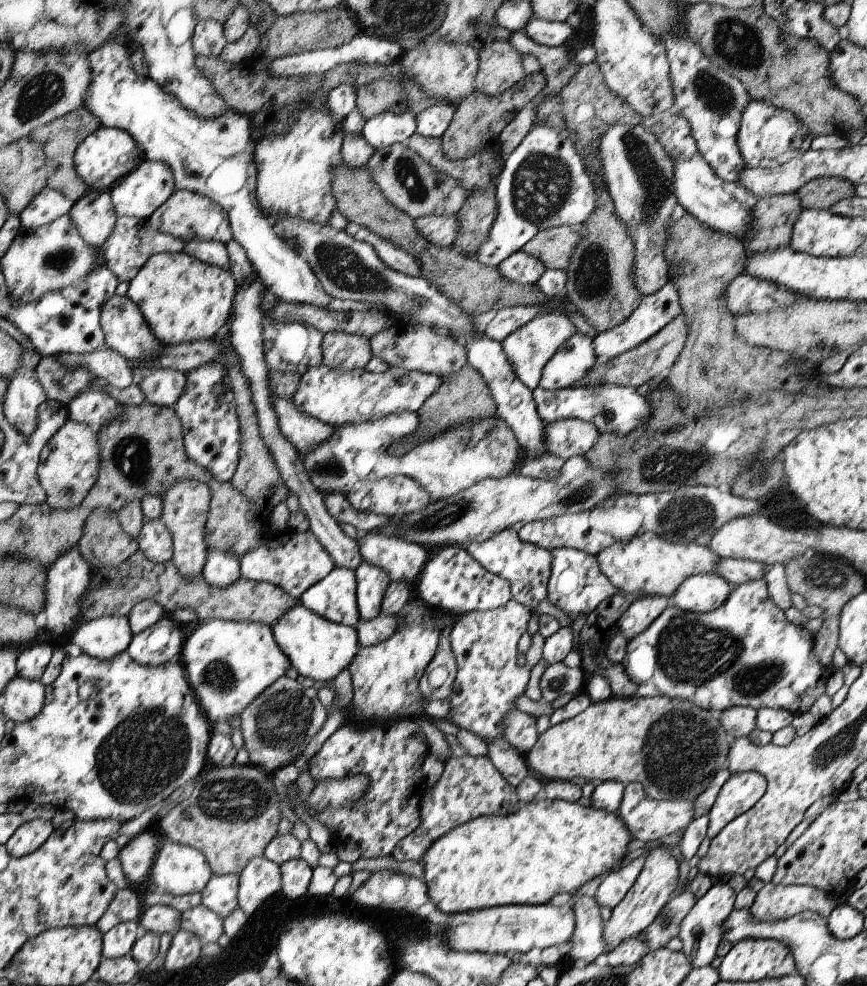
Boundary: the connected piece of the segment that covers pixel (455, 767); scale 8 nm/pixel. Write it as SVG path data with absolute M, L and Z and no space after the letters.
M452 756L444 762L440 778L422 799L419 806L421 816L418 828L400 840L391 855L398 862L412 860L422 864L428 848L453 828L481 816L510 816L518 812L521 806L516 788L508 784L487 756Z

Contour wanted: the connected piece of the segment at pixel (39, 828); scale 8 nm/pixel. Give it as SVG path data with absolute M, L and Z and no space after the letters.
M34 819L23 824L5 845L13 857L28 856L38 851L52 832L55 830L50 822L46 822L46 819Z

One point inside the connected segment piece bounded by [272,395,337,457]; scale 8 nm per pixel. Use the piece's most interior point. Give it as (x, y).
(305, 432)

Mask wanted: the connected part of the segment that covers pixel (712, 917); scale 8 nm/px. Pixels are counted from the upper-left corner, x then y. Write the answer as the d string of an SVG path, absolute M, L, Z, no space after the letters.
M714 883L682 920L679 938L682 940L684 956L688 958L692 968L710 966L717 956L717 948L723 939L722 924L732 913L736 897L736 892L728 883Z

